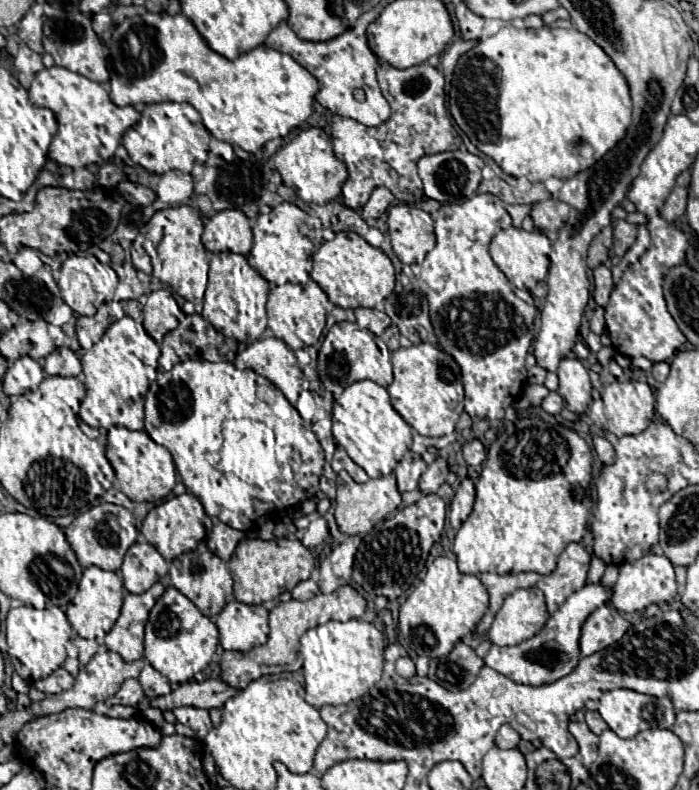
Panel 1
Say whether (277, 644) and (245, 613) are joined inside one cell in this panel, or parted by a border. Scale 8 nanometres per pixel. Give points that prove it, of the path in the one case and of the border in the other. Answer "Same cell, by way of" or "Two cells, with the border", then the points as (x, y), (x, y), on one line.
Two cells, with the border (225, 651), (247, 652), (248, 650), (256, 649), (258, 646), (263, 646), (268, 641), (268, 634), (270, 631), (269, 612)

